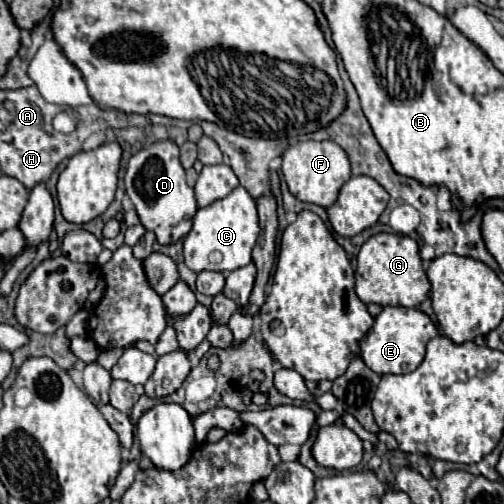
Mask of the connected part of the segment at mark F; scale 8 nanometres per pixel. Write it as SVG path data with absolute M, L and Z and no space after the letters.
M304 141L284 151L282 175L296 199L304 203L316 203L320 207L330 207L336 201L340 187L350 179L350 161L344 149L334 141Z

